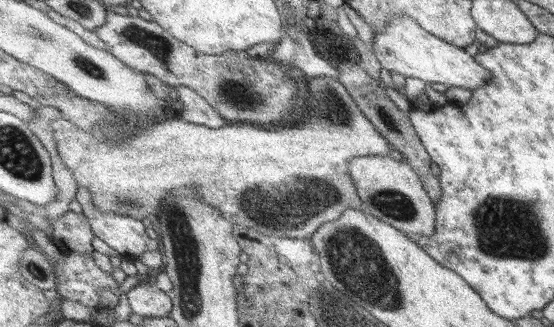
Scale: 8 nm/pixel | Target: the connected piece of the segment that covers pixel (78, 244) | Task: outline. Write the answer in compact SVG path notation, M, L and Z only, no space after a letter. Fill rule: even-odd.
M68 210L50 223L52 231L45 234L55 243L64 243L73 253L79 253L79 255L94 253L91 243L96 235L87 214Z

